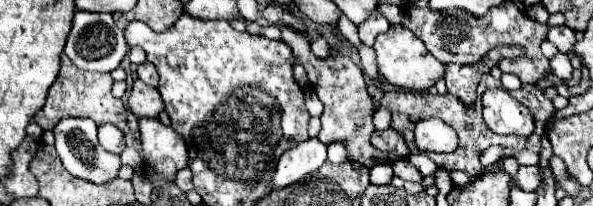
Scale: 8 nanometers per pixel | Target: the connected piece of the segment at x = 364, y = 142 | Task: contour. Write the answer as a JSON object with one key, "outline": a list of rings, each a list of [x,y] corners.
{"outline":[[[280,27],[280,29],[282,29],[282,41],[286,41],[292,47],[294,55],[306,67],[308,81],[312,83],[318,99],[324,105],[324,111],[322,111],[322,117],[320,117],[322,119],[322,129],[320,129],[318,139],[324,145],[330,145],[334,141],[340,141],[340,143],[348,145],[350,159],[360,161],[368,169],[374,167],[376,163],[394,163],[396,161],[394,155],[378,151],[370,145],[370,135],[374,133],[374,125],[372,125],[374,105],[372,105],[372,99],[366,91],[362,69],[350,57],[340,55],[340,53],[336,57],[330,55],[328,59],[318,59],[318,57],[312,55],[310,41],[304,35],[300,35],[294,29],[284,29],[284,27]]]}

